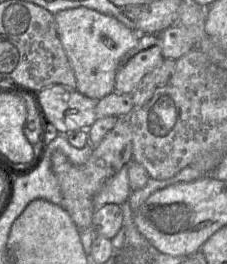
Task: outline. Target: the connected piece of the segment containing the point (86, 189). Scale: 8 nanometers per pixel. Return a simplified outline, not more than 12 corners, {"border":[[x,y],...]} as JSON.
{"border":[[128,117],[82,165],[60,151],[52,171],[61,207],[78,229],[92,226],[94,197],[133,161]]}

